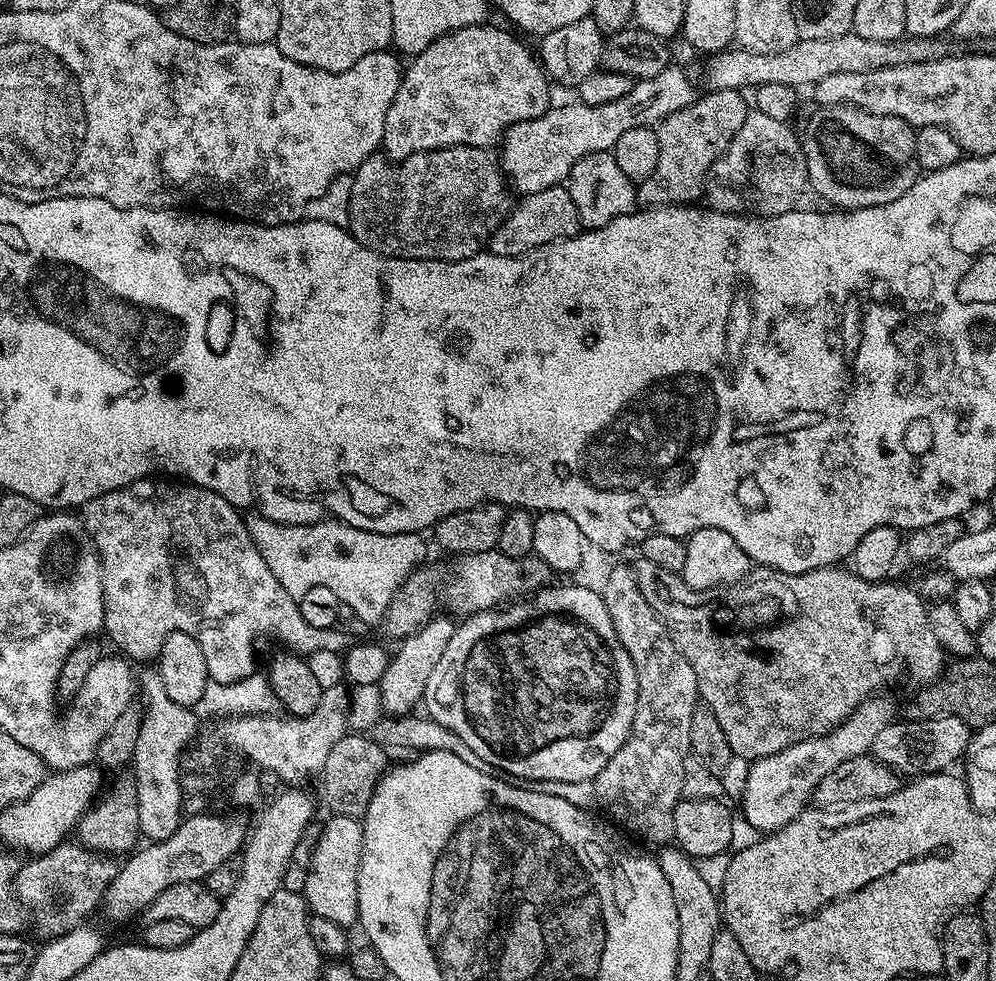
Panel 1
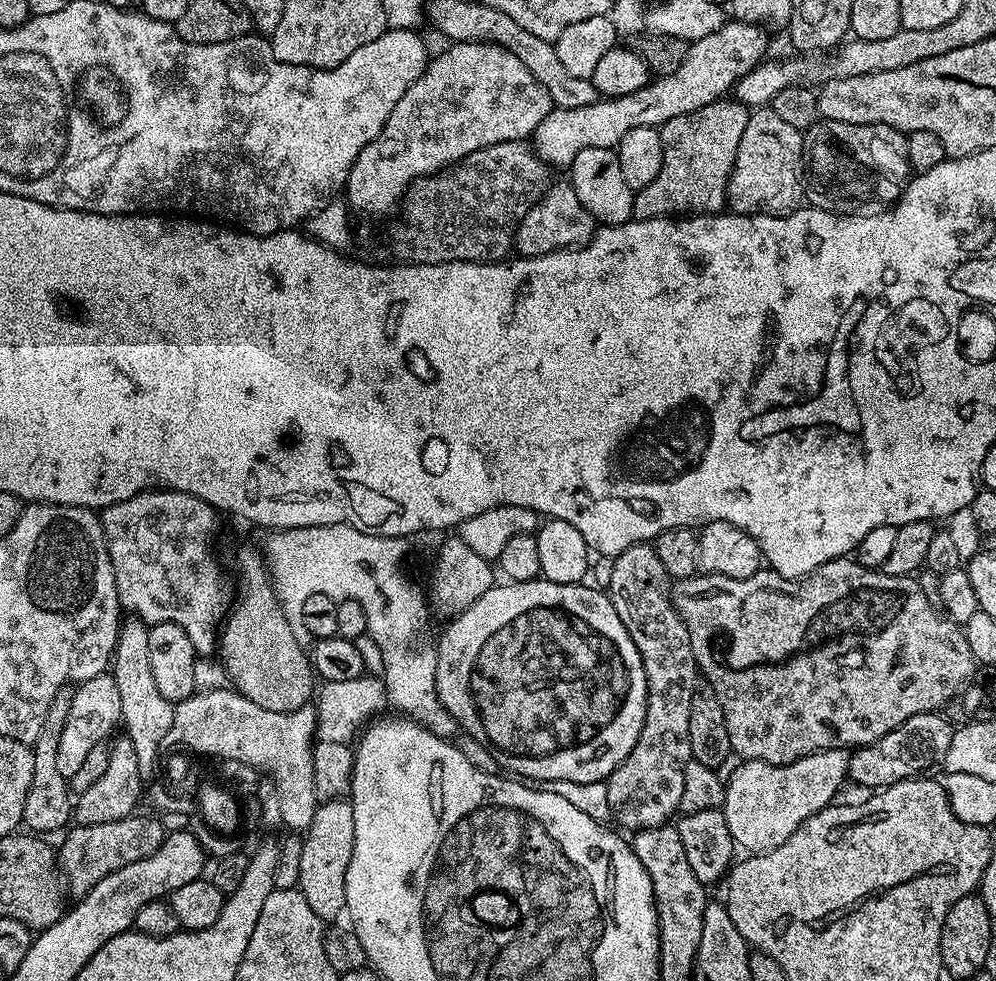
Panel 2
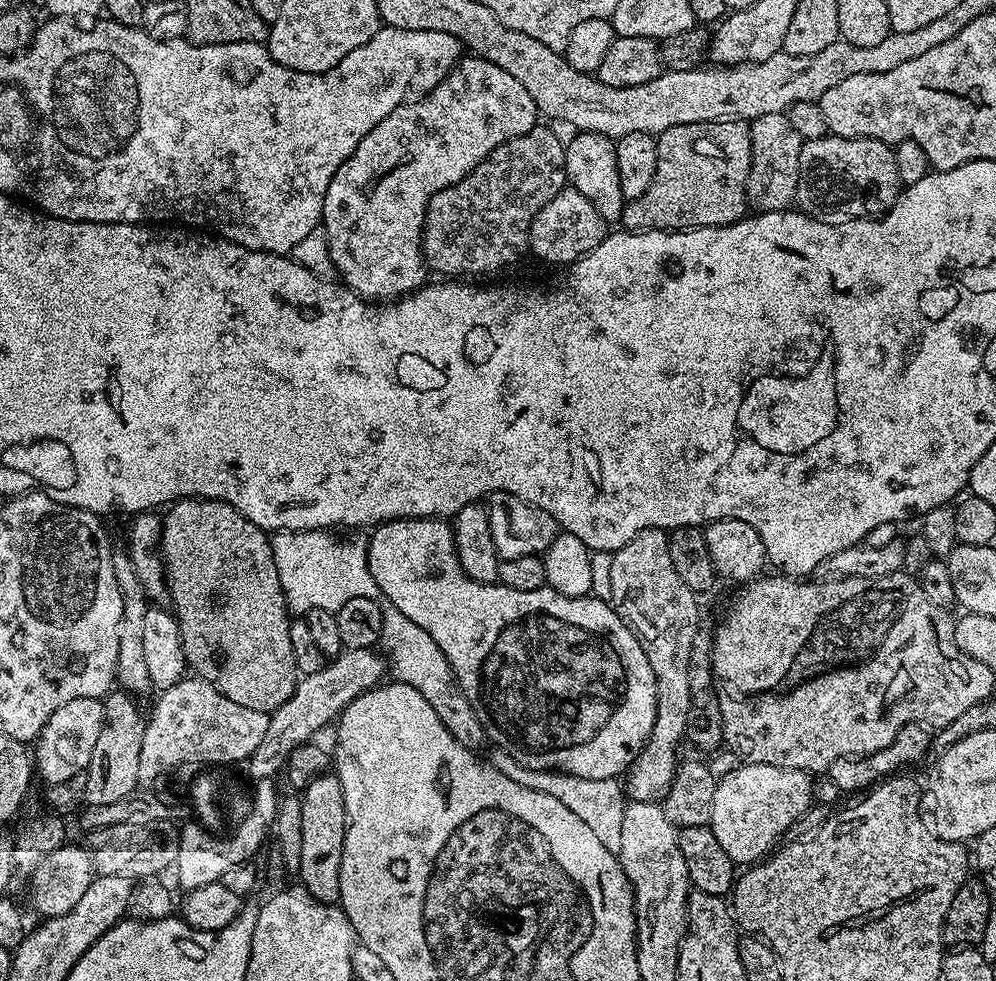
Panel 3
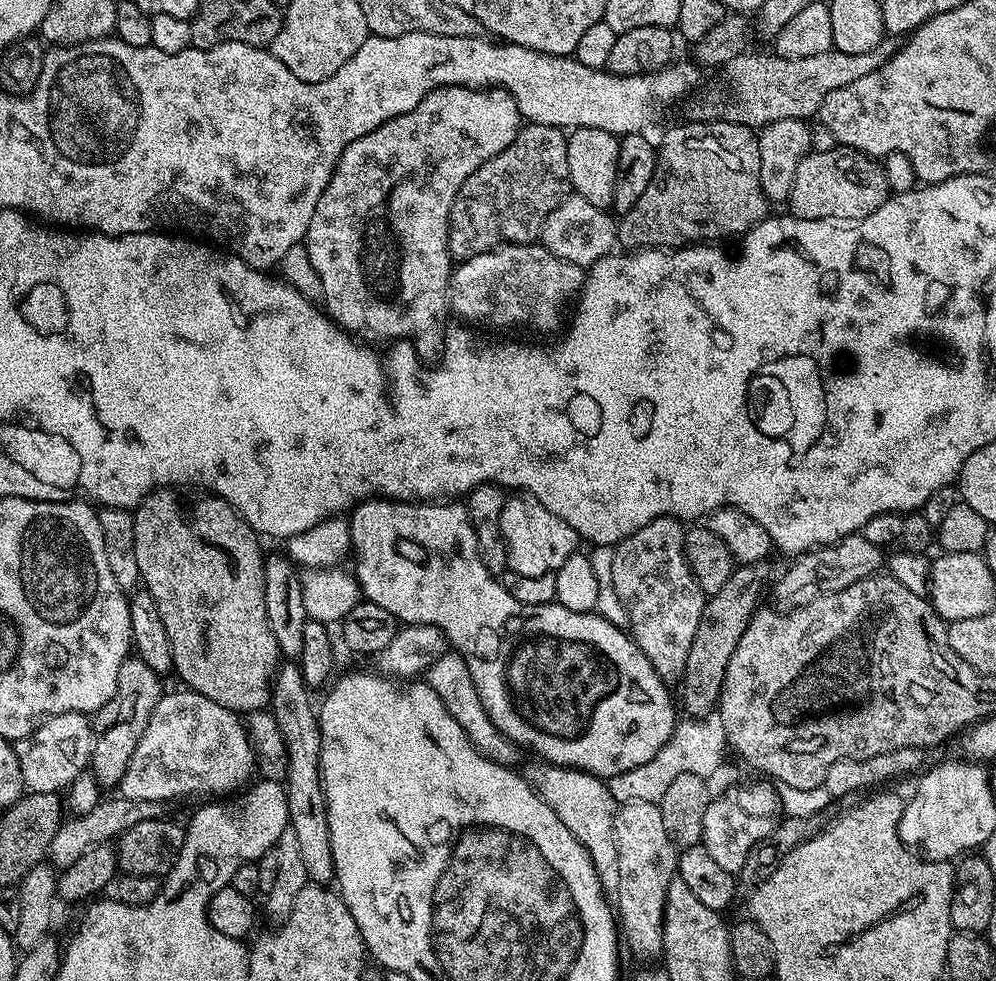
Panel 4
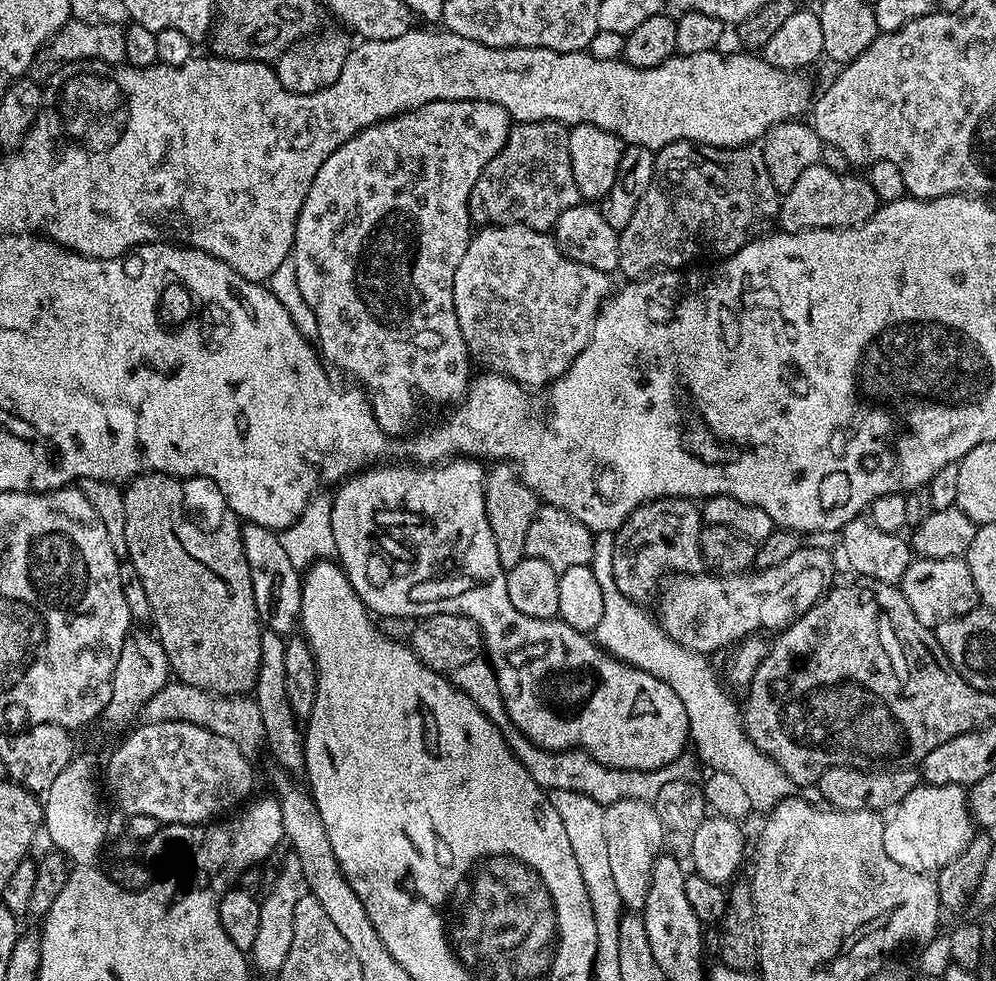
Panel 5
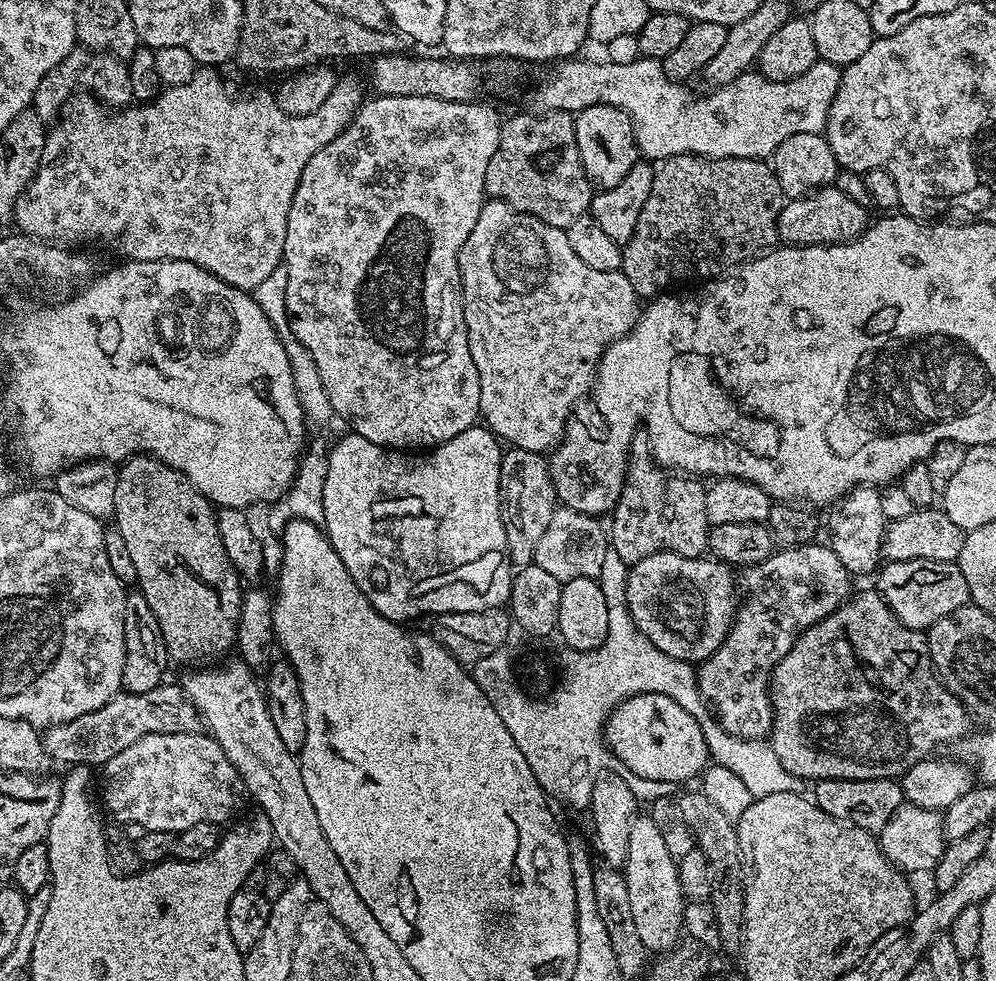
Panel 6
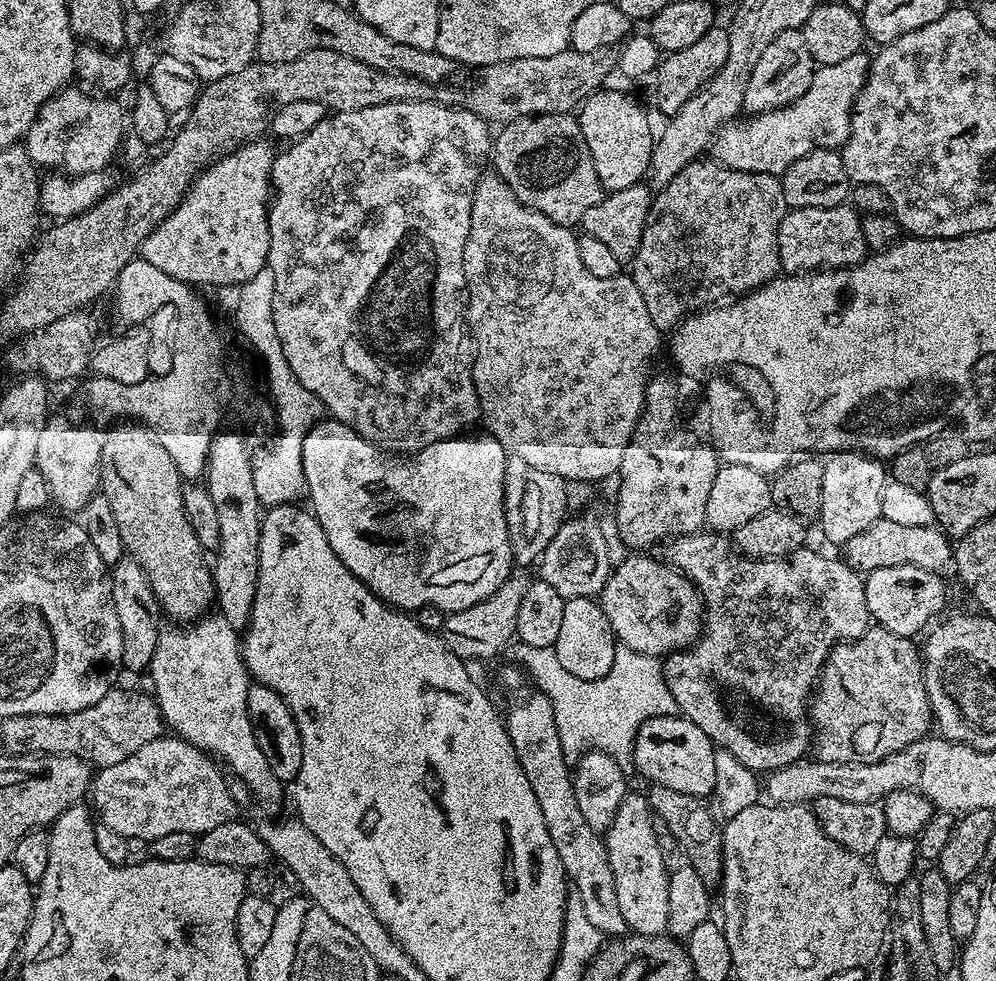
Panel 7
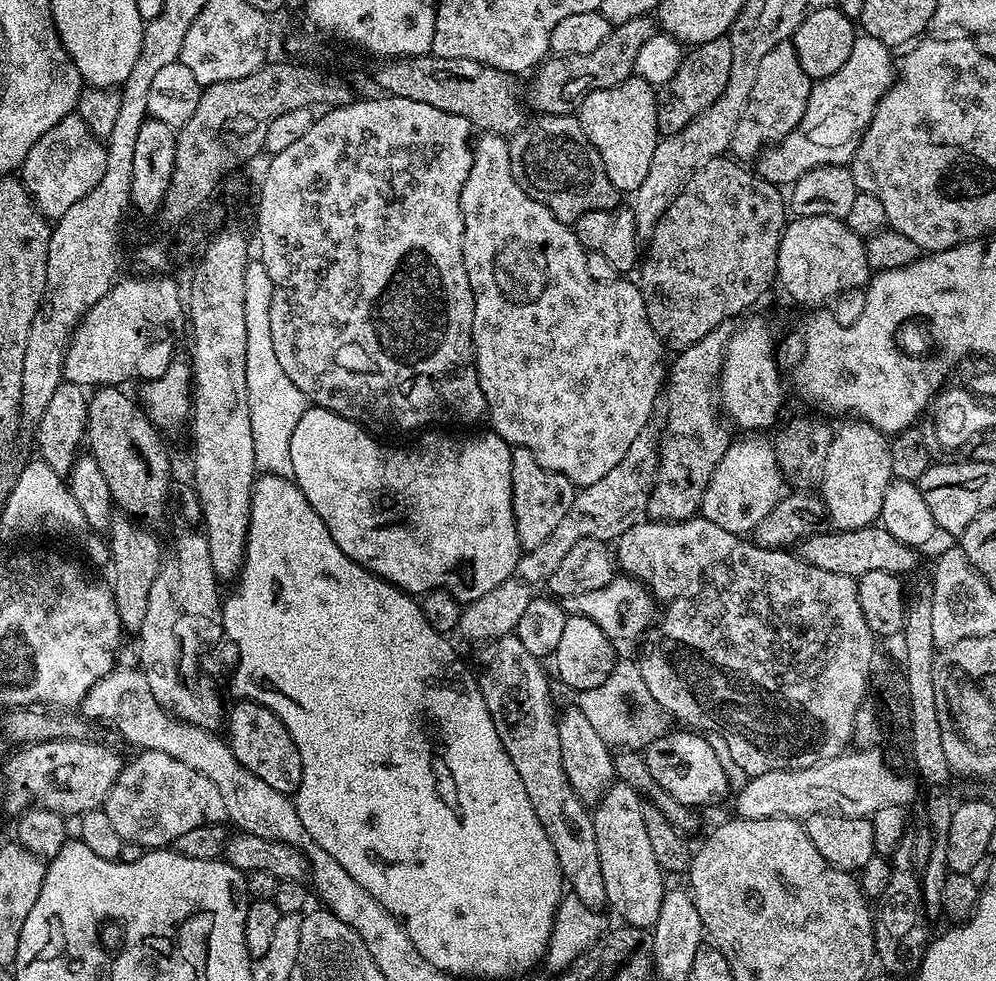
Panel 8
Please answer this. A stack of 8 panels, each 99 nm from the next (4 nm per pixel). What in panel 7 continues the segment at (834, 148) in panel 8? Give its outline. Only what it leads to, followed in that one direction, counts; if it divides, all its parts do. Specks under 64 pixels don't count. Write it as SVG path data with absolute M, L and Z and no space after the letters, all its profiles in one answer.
M862 50L858 54L850 54L850 58L845 58L842 62L819 65L814 74L814 82L810 82L810 90L806 90L806 94L802 94L802 98L790 102L784 108L776 108L772 112L748 114L743 117L745 120L736 118L725 124L716 133L710 145L711 159L734 170L768 172L771 176L781 177L785 170L794 166L794 162L798 162L798 158L802 158L814 150L819 148L839 150L843 148L846 138L850 134L852 107L868 77L869 63L869 53Z

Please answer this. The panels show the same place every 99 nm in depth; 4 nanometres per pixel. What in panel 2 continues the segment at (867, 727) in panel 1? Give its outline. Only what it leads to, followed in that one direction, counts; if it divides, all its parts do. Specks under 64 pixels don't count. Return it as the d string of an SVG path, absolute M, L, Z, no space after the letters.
M831 748L789 764L743 761L724 786L722 811L733 845L737 849L745 848L743 851L748 854L769 852L782 846L802 822L837 799L836 791L848 780L848 758L845 749Z

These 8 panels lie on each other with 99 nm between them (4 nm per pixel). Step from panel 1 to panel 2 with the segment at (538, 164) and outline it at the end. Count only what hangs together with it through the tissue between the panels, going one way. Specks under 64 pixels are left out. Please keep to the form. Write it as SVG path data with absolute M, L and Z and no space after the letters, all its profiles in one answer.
M729 19L721 28L714 30L714 34L706 34L706 38L691 41L682 66L678 66L678 70L674 70L674 74L656 76L646 86L642 86L642 90L638 90L634 94L598 98L590 106L578 106L577 108L553 107L548 116L542 118L540 125L533 130L530 137L531 147L536 155L553 169L567 169L574 162L574 158L578 158L578 153L582 150L587 148L615 149L616 144L622 142L622 137L628 131L634 130L634 126L654 128L670 122L670 118L678 118L678 114L686 114L707 104L713 104L716 100L727 97L735 89L736 83L746 74L750 74L750 70L757 68L769 55L768 36L764 32L767 31L759 24L747 24L744 20Z

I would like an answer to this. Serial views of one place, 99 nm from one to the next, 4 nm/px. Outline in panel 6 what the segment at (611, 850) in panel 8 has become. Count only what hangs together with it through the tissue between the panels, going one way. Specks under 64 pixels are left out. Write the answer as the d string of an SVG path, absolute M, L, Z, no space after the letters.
M637 815L630 826L630 840L626 845L626 862L622 871L626 891L630 894L630 914L634 917L638 935L642 937L642 946L646 946L652 954L671 951L682 936L686 897L678 882L677 863L670 850L666 850L662 830L658 830L651 815Z

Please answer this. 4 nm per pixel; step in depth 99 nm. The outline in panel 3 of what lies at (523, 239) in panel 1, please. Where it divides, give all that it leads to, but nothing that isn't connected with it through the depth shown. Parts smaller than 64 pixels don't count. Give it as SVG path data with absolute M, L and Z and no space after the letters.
M565 186L534 218L530 226L528 235L528 246L531 255L536 255L538 259L545 260L548 264L561 264L567 266L573 264L575 260L581 260L598 242L602 242L606 235L606 221L594 206L582 194L578 194L576 189Z

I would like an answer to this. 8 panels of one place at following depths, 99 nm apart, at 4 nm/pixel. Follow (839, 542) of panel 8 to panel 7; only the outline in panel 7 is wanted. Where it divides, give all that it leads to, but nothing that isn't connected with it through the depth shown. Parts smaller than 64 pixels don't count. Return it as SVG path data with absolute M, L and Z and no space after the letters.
M878 519L862 534L854 534L850 542L842 545L842 558L851 568L867 574L874 570L882 570L882 566L902 566L913 564L922 566L931 572L940 572L951 565L954 560L954 544L948 533L941 532L932 524L922 526L902 526L886 519Z

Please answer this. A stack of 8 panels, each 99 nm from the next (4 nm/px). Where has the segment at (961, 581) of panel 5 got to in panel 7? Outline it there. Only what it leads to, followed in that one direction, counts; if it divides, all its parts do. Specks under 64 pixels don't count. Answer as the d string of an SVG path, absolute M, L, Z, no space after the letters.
M913 564L882 566L882 570L867 573L864 576L864 589L869 617L879 627L894 634L909 638L919 637L919 632L923 633L948 604L948 584L942 577L940 572L931 572Z

